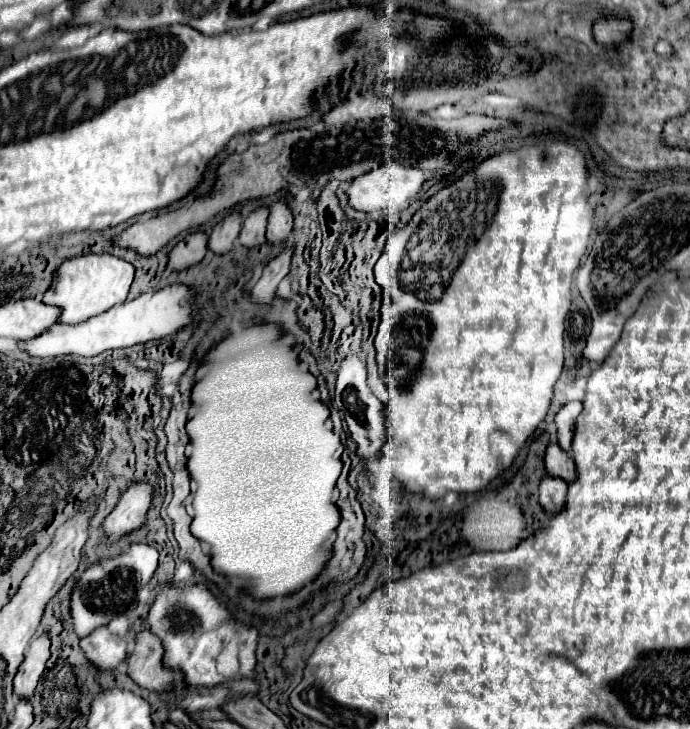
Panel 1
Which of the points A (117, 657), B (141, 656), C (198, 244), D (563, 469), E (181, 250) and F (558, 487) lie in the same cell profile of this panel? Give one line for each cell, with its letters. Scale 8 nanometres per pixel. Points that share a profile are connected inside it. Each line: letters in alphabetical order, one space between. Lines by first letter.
A
B
C E
D
F

